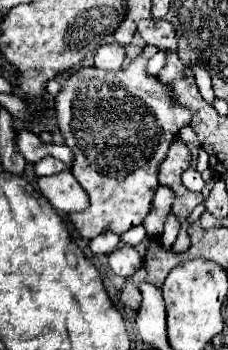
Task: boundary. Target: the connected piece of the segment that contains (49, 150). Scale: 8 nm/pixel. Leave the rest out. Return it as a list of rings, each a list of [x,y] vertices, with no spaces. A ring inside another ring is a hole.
[[[20,130],[18,138],[16,138],[16,148],[20,148],[20,152],[24,154],[24,158],[28,162],[40,162],[46,156],[58,158],[64,164],[72,164],[72,152],[68,150],[68,146],[64,144],[44,144],[36,134],[28,132],[28,130]]]

